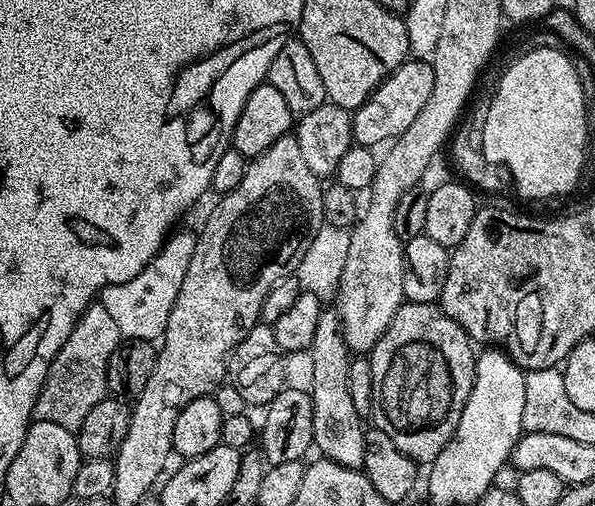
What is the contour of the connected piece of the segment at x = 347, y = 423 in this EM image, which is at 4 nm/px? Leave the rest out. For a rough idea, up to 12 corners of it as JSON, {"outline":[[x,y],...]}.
{"outline":[[336,310],[307,352],[313,447],[363,468],[366,428],[351,401],[351,352]]}

